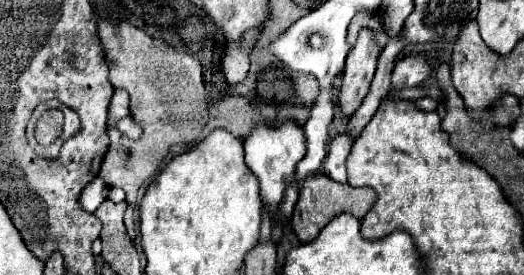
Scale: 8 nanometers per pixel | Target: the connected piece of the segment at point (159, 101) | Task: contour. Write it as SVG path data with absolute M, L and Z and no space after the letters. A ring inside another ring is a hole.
M109 22L99 24L99 40L105 54L105 64L109 68L109 80L119 84L119 88L127 90L131 96L131 114L137 124L141 124L143 138L129 140L121 136L119 148L129 150L129 166L123 164L123 158L117 150L109 150L101 164L99 178L107 186L119 186L127 194L127 212L125 212L125 226L129 236L135 240L139 228L135 224L135 206L137 206L137 192L145 178L151 178L163 158L167 158L169 148L173 144L183 144L183 148L191 148L199 142L201 130L209 118L207 106L207 92L201 74L201 64L197 58L185 52L177 52L161 38L151 38L143 30L123 22L113 28Z

